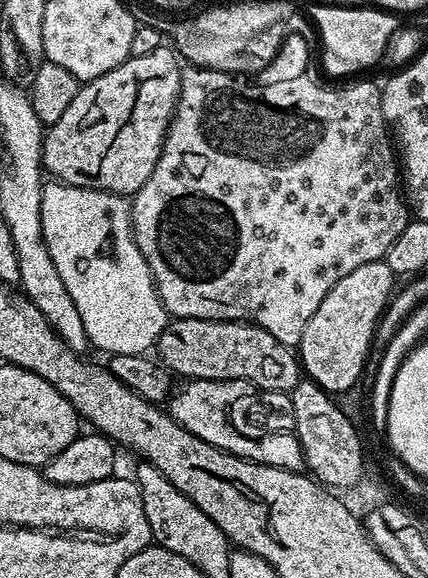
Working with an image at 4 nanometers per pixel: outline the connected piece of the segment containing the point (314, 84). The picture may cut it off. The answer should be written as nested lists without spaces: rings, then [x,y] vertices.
[[[187,66],[180,71],[179,98],[175,101],[171,126],[167,129],[167,139],[163,141],[163,152],[155,164],[153,174],[149,174],[149,182],[145,182],[145,186],[141,186],[141,190],[135,193],[130,201],[131,234],[135,237],[137,246],[149,266],[151,277],[155,280],[157,294],[161,298],[165,310],[172,317],[181,320],[185,318],[242,320],[248,324],[256,324],[265,330],[269,330],[269,334],[273,334],[273,338],[277,338],[277,342],[288,346],[298,346],[301,342],[301,334],[305,334],[305,326],[309,326],[309,318],[313,318],[313,314],[317,314],[317,306],[321,306],[321,302],[325,302],[325,294],[329,294],[329,290],[333,290],[333,286],[337,286],[337,282],[341,282],[341,278],[345,278],[345,274],[353,274],[353,270],[357,270],[357,266],[365,266],[365,262],[384,259],[387,251],[393,246],[393,242],[397,242],[401,230],[405,230],[405,226],[409,222],[408,203],[404,197],[404,189],[401,187],[401,168],[397,163],[397,152],[393,147],[392,137],[389,135],[387,120],[382,114],[382,91],[380,85],[375,85],[371,80],[363,80],[367,78],[359,78],[351,82],[356,82],[356,84],[351,84],[348,88],[334,88],[333,85],[322,84],[321,81],[314,80],[311,76],[311,74],[306,74],[291,82],[274,83],[273,86],[265,86],[256,82],[246,84],[248,82],[246,79],[236,78],[230,72],[215,72],[209,68]]]

